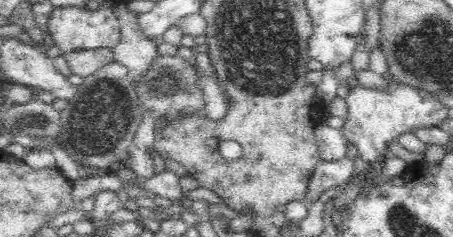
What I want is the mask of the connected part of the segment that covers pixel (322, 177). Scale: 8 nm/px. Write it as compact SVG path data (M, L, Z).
M347 155L334 162L319 162L308 183L307 200L318 200L318 196L330 186L340 188L354 172L354 160Z

